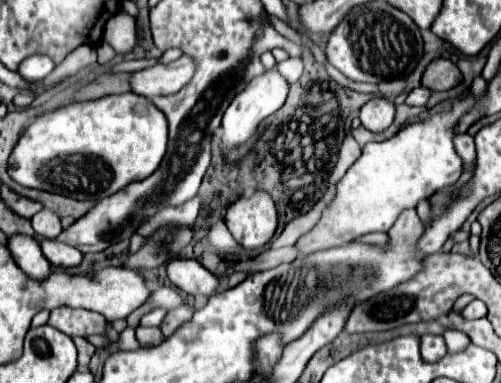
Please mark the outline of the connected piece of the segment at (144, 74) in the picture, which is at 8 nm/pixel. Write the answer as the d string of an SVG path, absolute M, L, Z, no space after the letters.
M182 56L170 64L160 64L160 68L148 68L132 74L132 91L141 96L153 98L154 94L168 96L180 92L194 76L196 62L192 56Z

